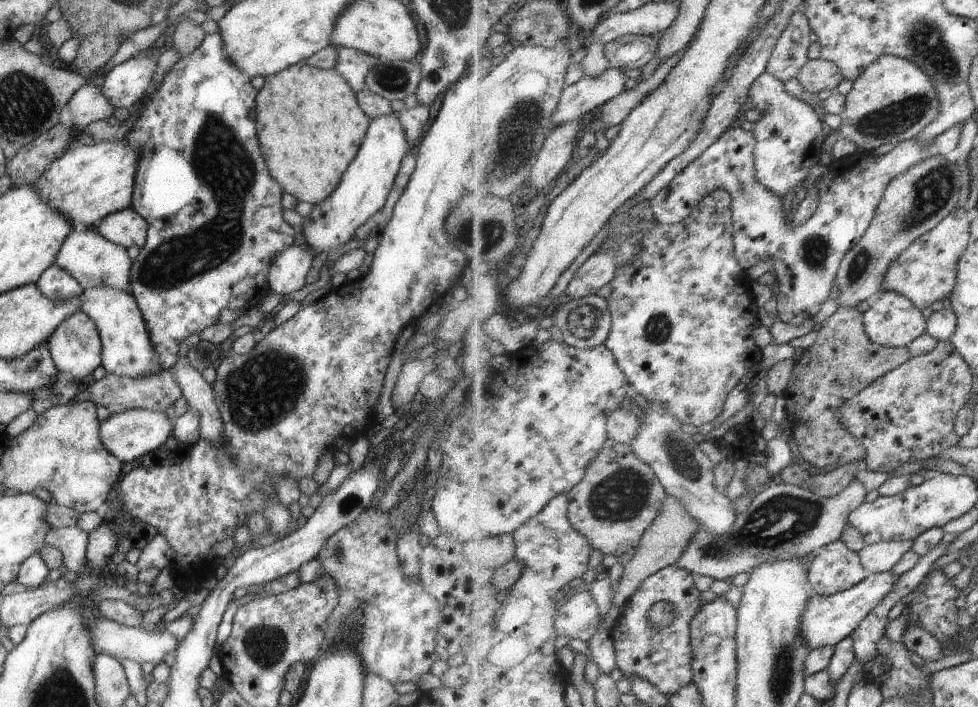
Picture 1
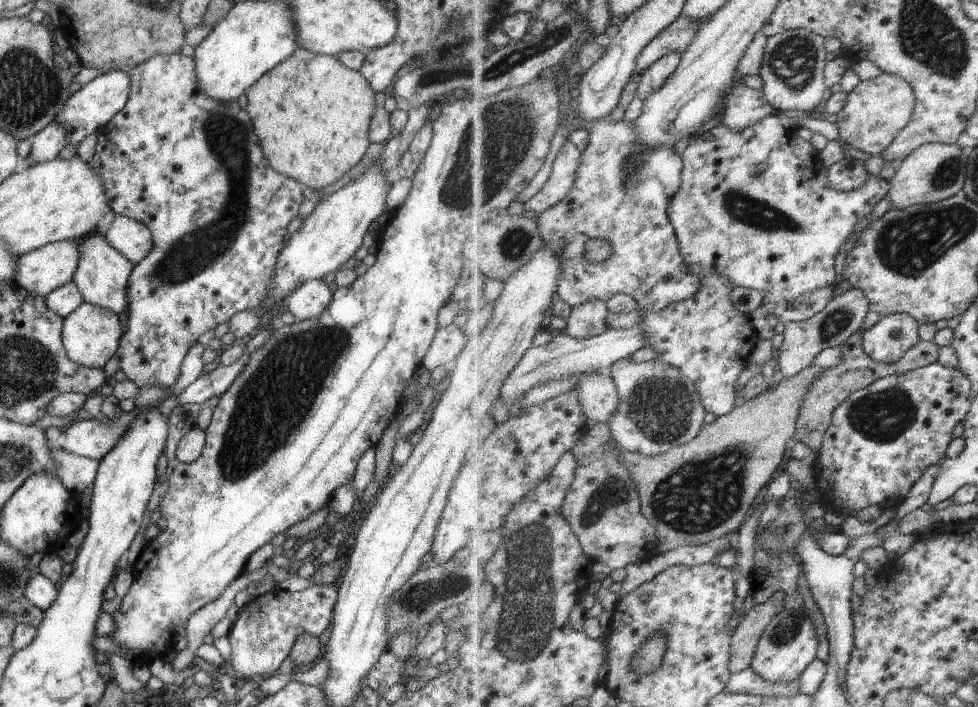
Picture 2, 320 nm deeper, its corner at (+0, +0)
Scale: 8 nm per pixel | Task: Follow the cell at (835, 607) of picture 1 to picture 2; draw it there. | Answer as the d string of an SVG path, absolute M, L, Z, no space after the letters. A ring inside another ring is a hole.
M806 607L781 610L778 616L765 626L750 668L767 682L779 684L799 681L809 665L817 664L819 638L807 613Z

